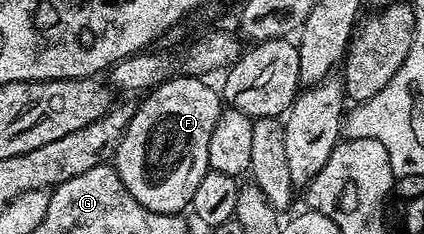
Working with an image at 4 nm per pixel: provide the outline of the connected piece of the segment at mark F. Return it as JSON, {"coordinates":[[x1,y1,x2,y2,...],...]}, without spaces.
{"coordinates":[[179,75,166,79,157,87,151,88,142,96,143,104,136,106,135,113,113,156,113,166,125,189,145,209,153,209,157,213,178,215,186,212,191,206,193,193,197,193,197,185,201,185,201,177,209,170,209,141,213,137,213,129,219,120,221,95,202,78,193,75]]}

